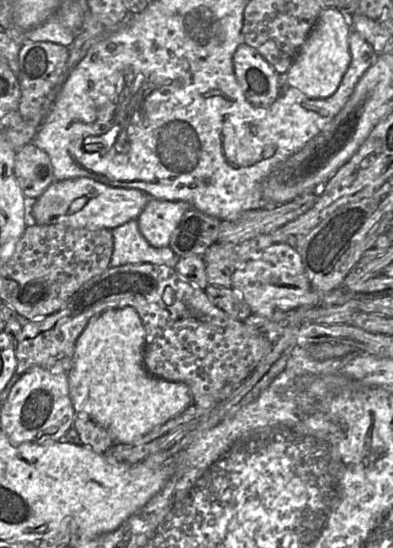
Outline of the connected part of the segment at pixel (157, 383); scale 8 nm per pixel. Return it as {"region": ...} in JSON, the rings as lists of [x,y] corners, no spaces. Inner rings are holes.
{"region":[[[132,307],[121,309],[111,309],[104,311],[90,319],[86,328],[76,341],[72,367],[68,372],[69,395],[76,413],[86,413],[97,424],[102,426],[110,434],[115,443],[133,443],[153,429],[164,424],[168,420],[176,417],[185,411],[192,404],[192,394],[189,386],[184,382],[169,381],[150,374],[144,365],[144,347],[146,342],[146,331],[137,311]]]}

